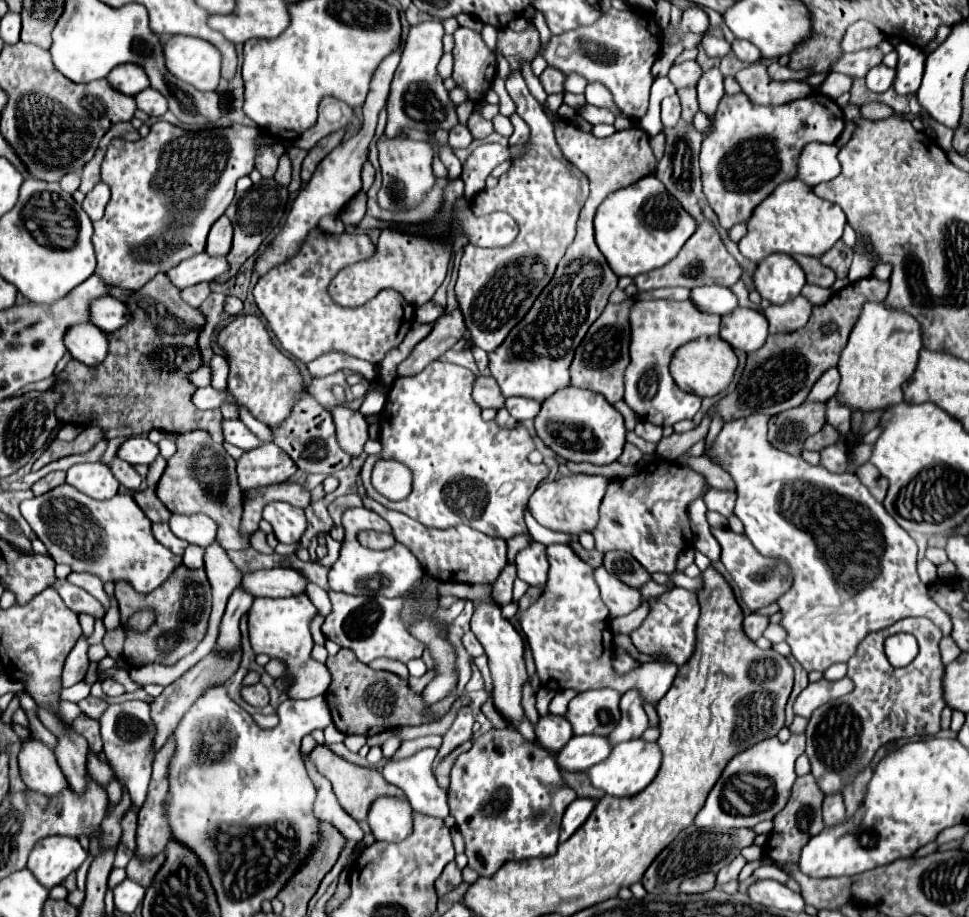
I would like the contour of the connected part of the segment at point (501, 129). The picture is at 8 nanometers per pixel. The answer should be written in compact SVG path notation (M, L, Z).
M496 115L496 117L492 119L492 123L494 123L494 129L496 129L500 135L508 137L508 135L512 133L512 123L510 123L508 117L504 117L504 115Z

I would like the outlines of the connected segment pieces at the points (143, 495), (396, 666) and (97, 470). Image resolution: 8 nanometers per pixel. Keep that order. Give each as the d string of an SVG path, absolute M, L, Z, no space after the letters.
M148 487L148 489L144 489L144 491L134 493L134 501L140 505L140 509L144 511L152 523L169 521L171 513L166 509L164 503L158 499L158 495L156 495L154 489Z
M380 657L380 659L374 659L370 663L372 669L384 669L384 671L390 671L390 673L396 673L398 677L402 679L408 679L408 669L404 663L400 661L394 661L394 659L386 659L386 657Z
M78 463L68 469L68 485L92 499L112 499L118 493L118 479L104 463Z

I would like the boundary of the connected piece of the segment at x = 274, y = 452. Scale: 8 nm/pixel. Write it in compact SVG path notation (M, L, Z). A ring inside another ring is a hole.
M274 443L246 451L238 459L238 481L242 489L260 487L268 483L278 483L294 475L298 467L292 459L280 451Z

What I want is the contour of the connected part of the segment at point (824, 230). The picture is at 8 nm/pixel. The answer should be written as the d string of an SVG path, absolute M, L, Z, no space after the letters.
M792 179L776 187L776 191L768 199L764 199L760 207L756 207L748 221L748 233L738 243L738 247L740 253L754 263L764 261L772 253L820 257L824 255L824 251L830 251L834 243L842 237L846 223L848 219L840 205L818 199L812 189Z

